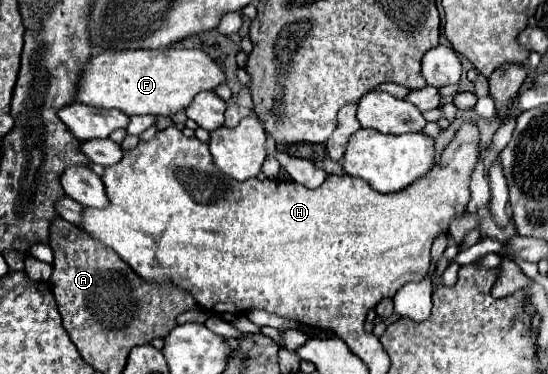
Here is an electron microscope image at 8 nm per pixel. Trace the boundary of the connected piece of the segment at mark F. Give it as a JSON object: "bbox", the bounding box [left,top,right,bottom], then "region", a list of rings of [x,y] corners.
{"bbox":[77,50,225,116],"region":[[[103,50],[85,64],[77,86],[77,100],[95,108],[117,108],[127,116],[173,116],[187,108],[195,94],[215,90],[221,82],[225,82],[223,72],[203,50]]]}

